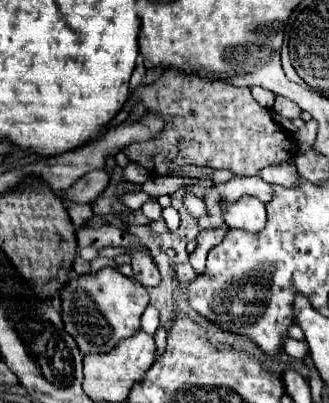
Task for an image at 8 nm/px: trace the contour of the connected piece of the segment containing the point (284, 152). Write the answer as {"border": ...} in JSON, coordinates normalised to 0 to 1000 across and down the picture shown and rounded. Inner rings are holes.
{"border":[[[508,169],[489,199],[459,218],[404,223],[392,258],[398,268],[435,258],[502,303],[495,323],[465,347],[404,352],[374,367],[392,402],[435,412],[459,437],[502,437],[514,422],[568,407],[660,422],[684,417],[720,437],[769,437],[830,402],[872,397],[891,377],[884,337],[830,303],[824,278],[763,238],[757,218],[684,208],[672,194],[623,199],[605,184]]]}

